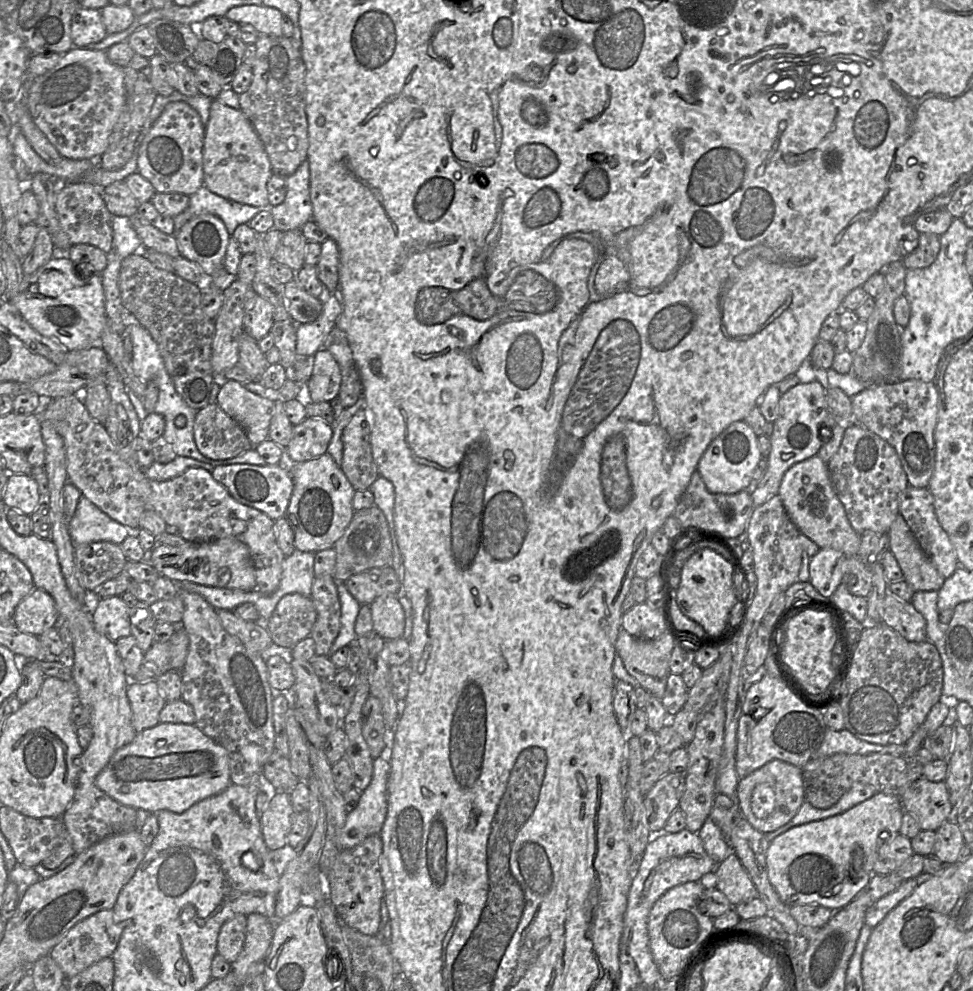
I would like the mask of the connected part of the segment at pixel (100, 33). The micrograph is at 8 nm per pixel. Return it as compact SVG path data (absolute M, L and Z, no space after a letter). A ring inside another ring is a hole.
M79 7L71 22L73 47L85 47L100 42L108 35L101 10Z

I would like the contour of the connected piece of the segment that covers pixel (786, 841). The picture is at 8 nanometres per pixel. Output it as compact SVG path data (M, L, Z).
M876 793L841 814L792 827L769 843L766 864L771 885L787 906L818 904L832 911L846 907L870 882L878 849L885 839L899 833L903 814L900 797Z

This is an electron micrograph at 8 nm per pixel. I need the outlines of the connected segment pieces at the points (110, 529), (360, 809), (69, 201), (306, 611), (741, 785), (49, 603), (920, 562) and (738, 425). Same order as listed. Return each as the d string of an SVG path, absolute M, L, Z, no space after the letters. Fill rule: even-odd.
M85 496L79 499L76 511L68 523L68 531L74 549L82 544L99 541L121 545L132 533L126 526L108 517Z
M386 754L373 760L373 774L368 787L362 791L355 809L347 814L346 821L339 831L336 845L341 850L346 850L359 845L365 838L379 834L382 830L387 815L387 788L390 774L390 763Z
M85 180L60 185L56 192L55 206L60 226L67 234L71 245L89 244L109 253L113 241L113 215L105 204L101 190L91 181Z
M299 593L283 596L265 623L275 645L292 649L310 636L316 621L316 609L311 597Z
M774 759L738 782L737 796L742 815L752 827L770 833L787 824L805 801L802 768Z
M34 588L16 607L12 622L23 633L39 636L58 624L58 611L53 598Z
M899 513L888 531L889 551L895 556L904 580L915 591L939 591L944 579L920 547L916 537Z
M738 420L709 443L698 462L697 470L709 492L734 494L747 489L760 458L758 436L744 420Z

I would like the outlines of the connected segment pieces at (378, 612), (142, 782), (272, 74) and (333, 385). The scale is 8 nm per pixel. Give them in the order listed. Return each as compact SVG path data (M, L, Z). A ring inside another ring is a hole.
M384 595L370 605L373 631L385 640L398 639L405 629L405 614L398 595Z
M160 722L119 748L97 775L95 784L123 805L154 814L160 810L179 814L231 784L229 757L222 745L195 724Z
M259 34L249 88L239 95L240 110L248 118L268 154L273 173L293 174L308 159L308 120L305 104L305 64L291 38Z
M325 348L318 350L313 358L313 372L306 385L304 396L313 403L330 402L337 398L340 391L340 367Z

